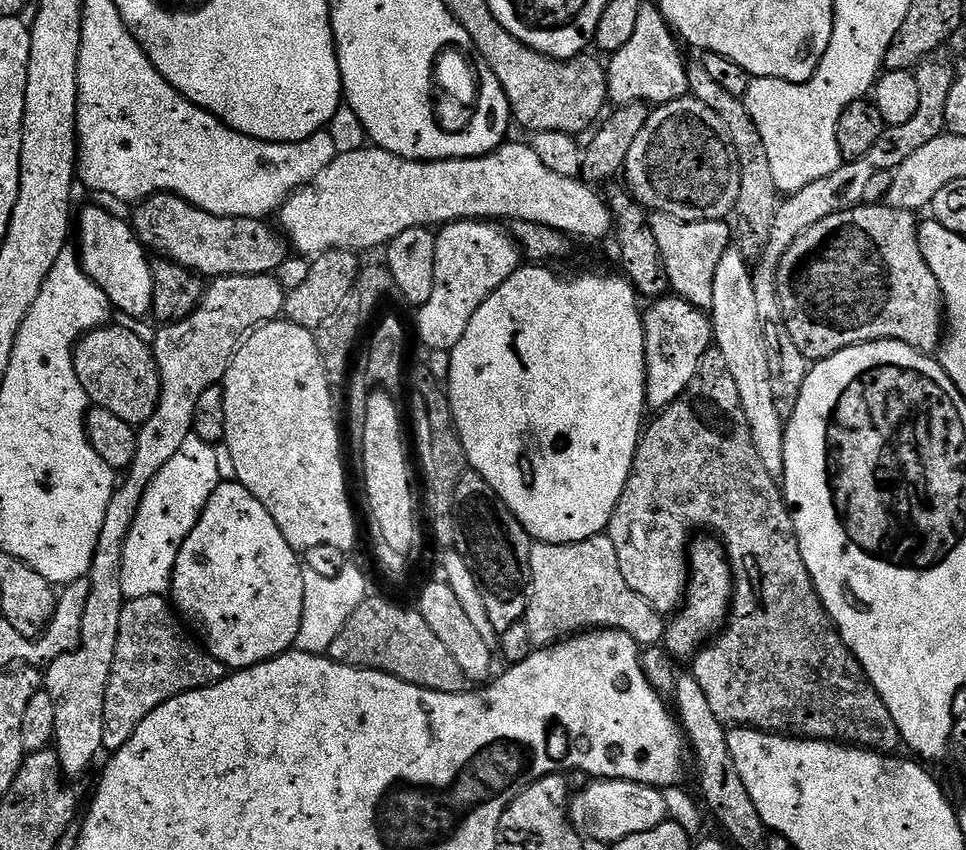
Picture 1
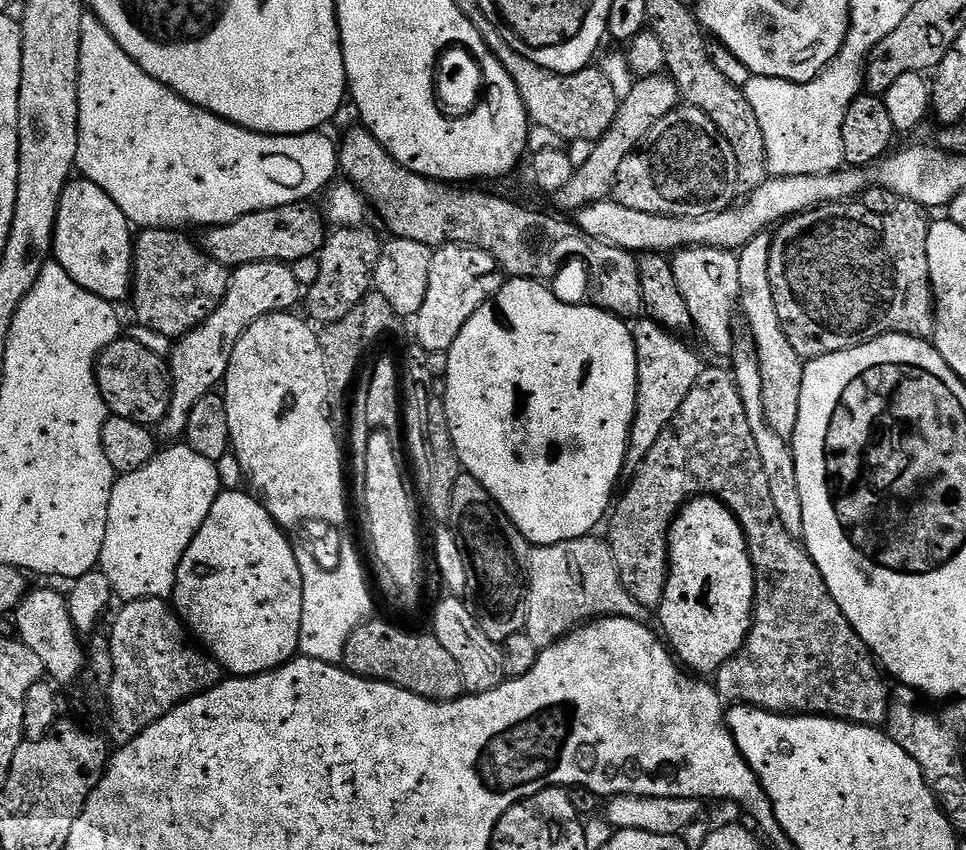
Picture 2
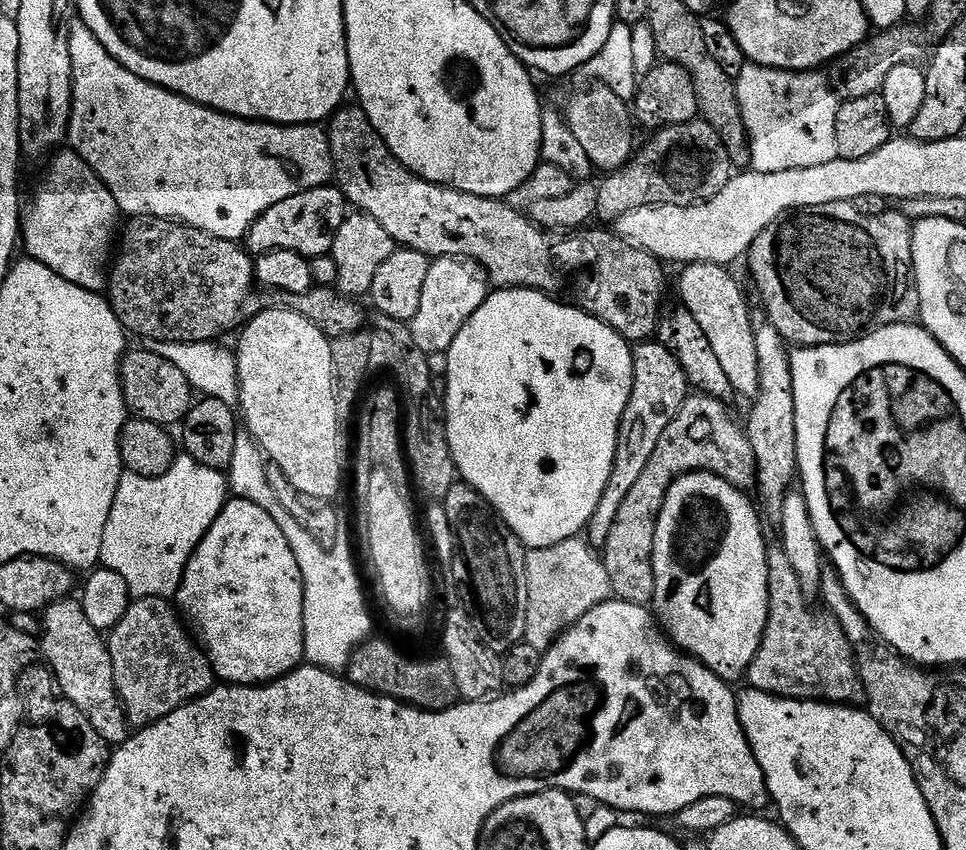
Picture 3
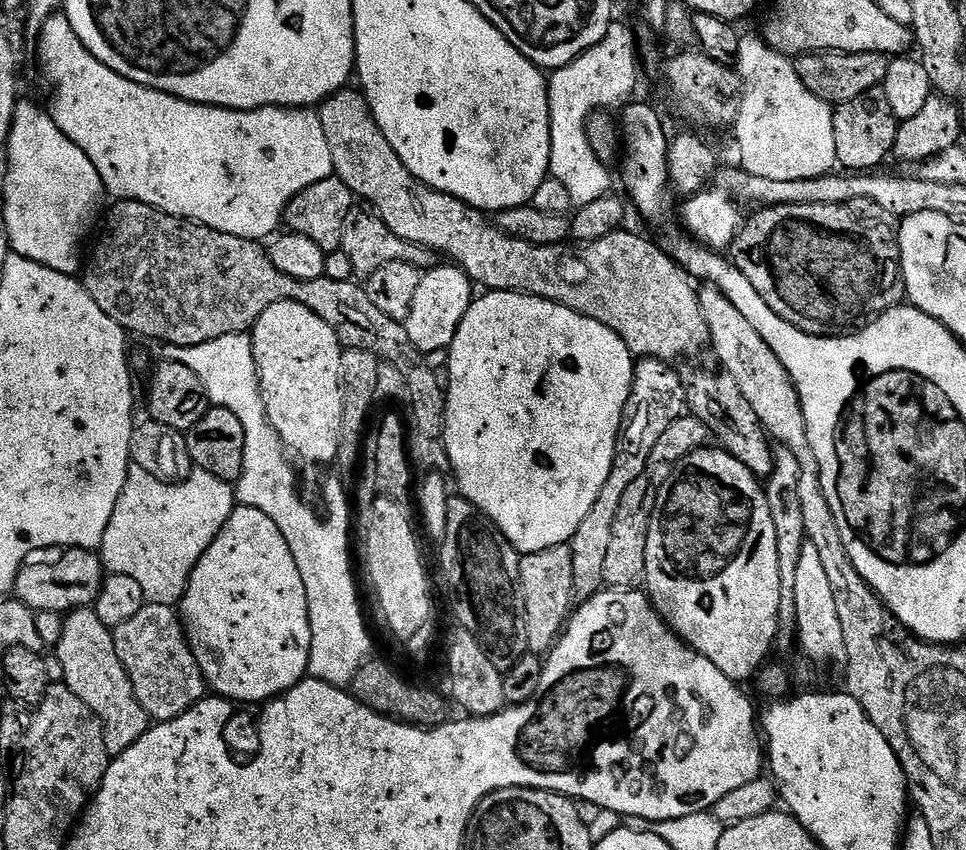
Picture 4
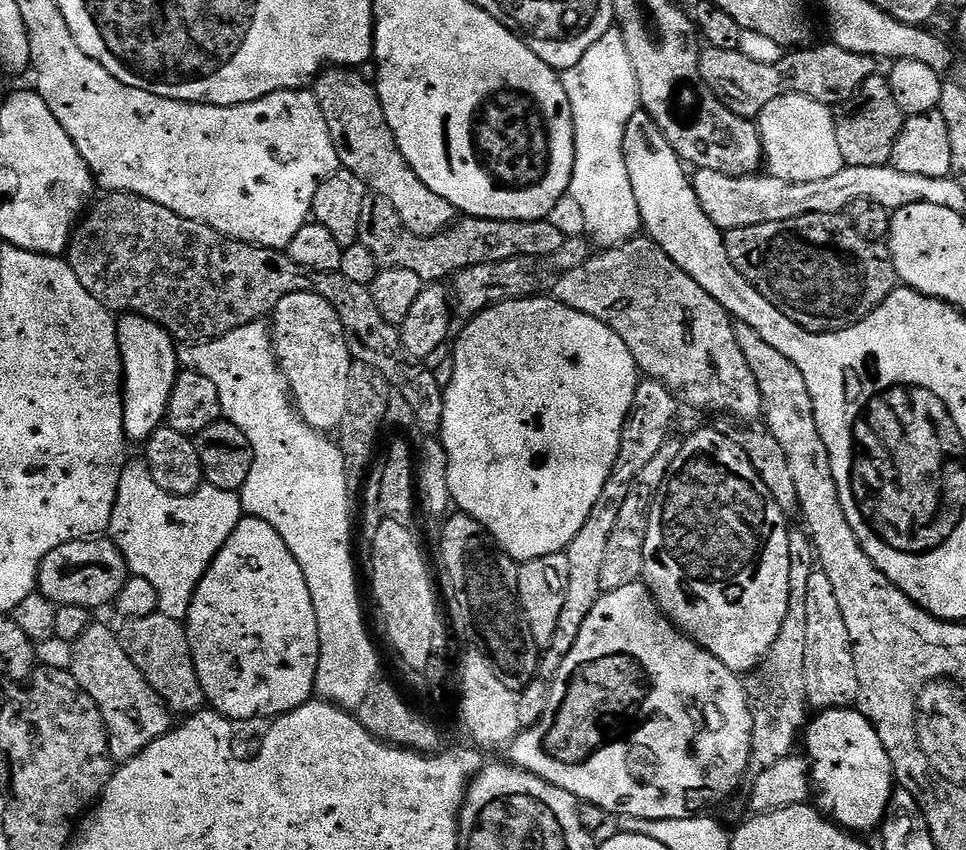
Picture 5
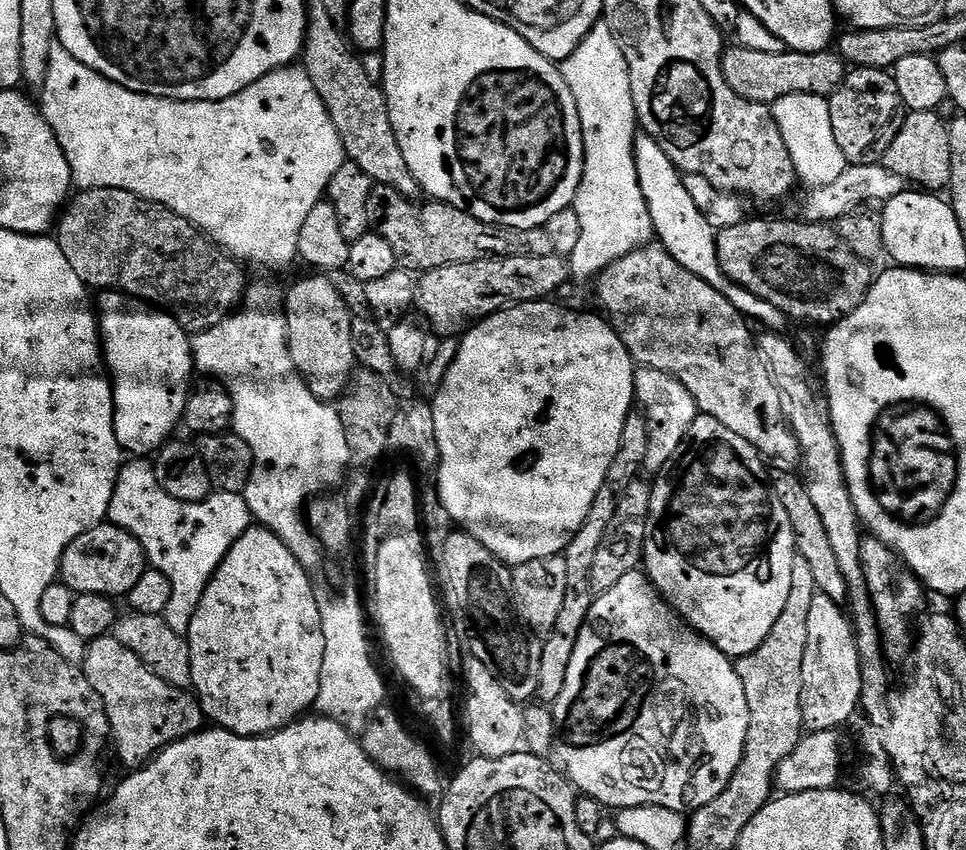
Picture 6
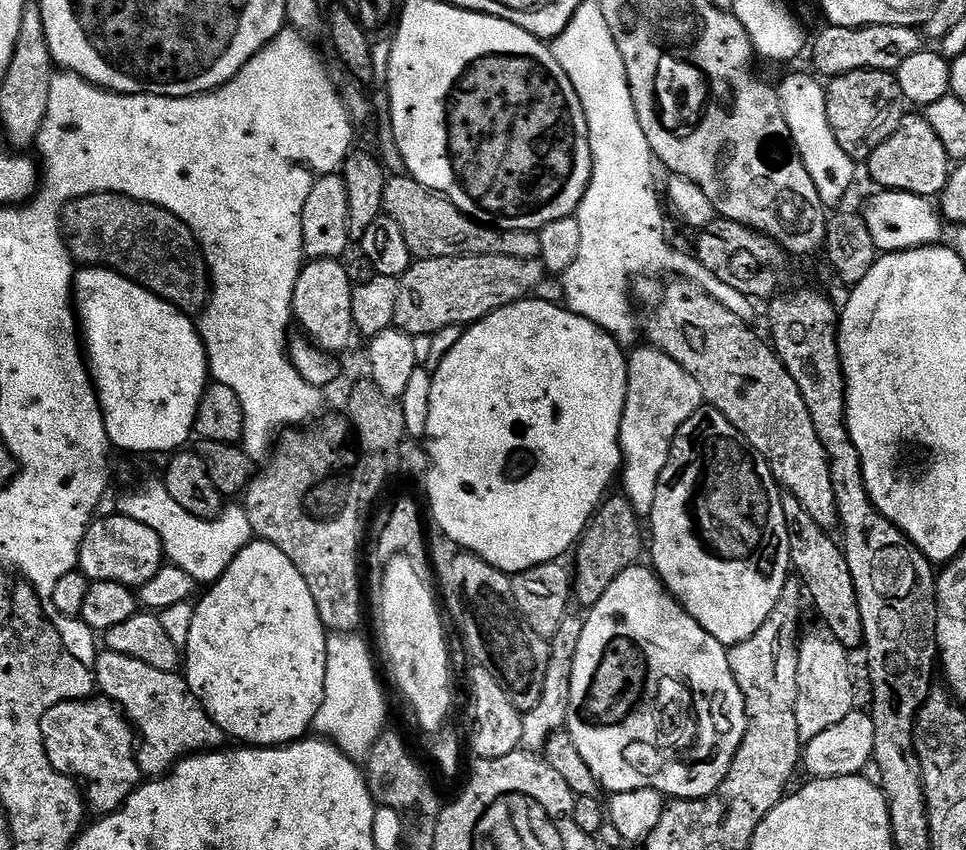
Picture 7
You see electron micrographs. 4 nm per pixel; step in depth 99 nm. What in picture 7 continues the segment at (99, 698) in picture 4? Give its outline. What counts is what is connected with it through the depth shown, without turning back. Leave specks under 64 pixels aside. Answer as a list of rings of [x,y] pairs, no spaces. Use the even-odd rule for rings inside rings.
[[[104,650],[97,655],[94,675],[97,689],[122,709],[138,737],[136,761],[141,777],[167,776],[179,760],[225,747],[224,731],[206,714],[179,671],[154,670],[138,658]]]

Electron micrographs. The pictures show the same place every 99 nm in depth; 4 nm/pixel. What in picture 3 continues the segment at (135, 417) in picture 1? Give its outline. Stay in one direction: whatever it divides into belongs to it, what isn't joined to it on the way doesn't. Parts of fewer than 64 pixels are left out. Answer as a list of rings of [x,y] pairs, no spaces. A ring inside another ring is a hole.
[[[129,351],[120,361],[120,385],[131,415],[155,424],[179,425],[187,418],[194,403],[194,389],[184,369],[175,359],[167,360],[156,352]]]

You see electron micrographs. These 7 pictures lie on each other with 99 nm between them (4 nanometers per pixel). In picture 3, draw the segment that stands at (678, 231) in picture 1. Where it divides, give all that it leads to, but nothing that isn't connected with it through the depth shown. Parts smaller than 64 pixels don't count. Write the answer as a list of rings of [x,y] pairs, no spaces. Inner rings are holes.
[[[689,264],[681,272],[679,303],[688,307],[706,338],[710,338],[710,350],[714,350],[726,378],[730,378],[733,393],[741,392],[747,398],[759,396],[762,377],[758,350],[754,350],[752,312],[739,282],[723,264]]]

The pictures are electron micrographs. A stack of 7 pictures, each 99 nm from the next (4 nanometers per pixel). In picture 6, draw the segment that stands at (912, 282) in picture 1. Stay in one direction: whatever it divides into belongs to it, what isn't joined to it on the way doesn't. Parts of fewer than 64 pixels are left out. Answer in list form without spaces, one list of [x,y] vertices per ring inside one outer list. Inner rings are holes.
[[[746,218],[738,226],[730,226],[729,228],[719,229],[716,233],[716,254],[720,263],[720,270],[723,272],[727,280],[732,280],[738,286],[742,286],[750,294],[754,294],[758,298],[762,298],[766,302],[770,302],[770,306],[774,306],[789,321],[805,320],[808,324],[824,324],[823,326],[831,326],[838,320],[843,320],[845,316],[849,316],[853,310],[864,300],[872,286],[874,272],[871,272],[869,261],[858,258],[858,254],[854,254],[846,242],[842,242],[842,238],[837,234],[835,227],[828,222],[812,222],[816,224],[803,224],[800,220],[752,220]]]

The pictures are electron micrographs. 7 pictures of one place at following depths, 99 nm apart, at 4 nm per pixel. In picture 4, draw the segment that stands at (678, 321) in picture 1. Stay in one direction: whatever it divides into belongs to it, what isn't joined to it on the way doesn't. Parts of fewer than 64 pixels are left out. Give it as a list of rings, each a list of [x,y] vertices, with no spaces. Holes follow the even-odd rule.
[[[640,358],[635,361],[632,374],[630,398],[624,407],[624,422],[620,425],[620,437],[616,439],[616,453],[610,470],[610,478],[606,478],[606,486],[602,486],[602,494],[598,494],[598,502],[590,506],[590,514],[582,518],[578,530],[574,530],[570,547],[574,558],[574,590],[573,597],[583,602],[595,596],[605,587],[602,565],[606,562],[606,553],[610,547],[610,538],[614,535],[614,517],[618,515],[618,506],[622,502],[622,494],[636,479],[642,470],[646,470],[646,462],[650,462],[650,450],[662,438],[663,432],[686,412],[686,394],[680,381],[679,371],[666,360]]]

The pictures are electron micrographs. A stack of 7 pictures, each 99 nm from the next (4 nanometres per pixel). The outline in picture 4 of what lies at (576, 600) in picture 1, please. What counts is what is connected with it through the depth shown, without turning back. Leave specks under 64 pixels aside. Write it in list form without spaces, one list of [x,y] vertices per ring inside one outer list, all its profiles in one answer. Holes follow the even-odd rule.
[[[568,544],[550,550],[529,552],[520,557],[520,585],[524,595],[526,642],[529,653],[544,654],[563,633],[574,608],[574,558]]]

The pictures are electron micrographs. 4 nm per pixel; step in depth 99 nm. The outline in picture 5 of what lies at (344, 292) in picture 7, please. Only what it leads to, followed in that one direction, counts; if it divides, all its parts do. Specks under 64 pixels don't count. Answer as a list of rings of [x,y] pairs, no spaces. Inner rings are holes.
[[[313,292],[286,294],[271,313],[270,331],[276,362],[300,418],[325,434],[339,429],[348,405],[348,375],[354,361],[349,338],[334,306]]]

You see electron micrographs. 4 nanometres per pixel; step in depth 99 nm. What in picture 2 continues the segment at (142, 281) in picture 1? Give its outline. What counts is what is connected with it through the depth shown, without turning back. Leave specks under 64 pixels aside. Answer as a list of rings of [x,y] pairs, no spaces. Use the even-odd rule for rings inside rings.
[[[73,178],[68,181],[62,194],[62,202],[58,210],[58,218],[56,219],[56,229],[54,230],[54,238],[52,239],[52,251],[54,253],[55,263],[62,266],[62,270],[66,270],[66,274],[70,274],[70,278],[74,278],[74,282],[78,282],[78,286],[82,286],[86,290],[90,290],[90,294],[98,294],[98,298],[103,300],[111,300],[113,302],[127,301],[132,290],[132,246],[134,243],[133,225],[126,218],[123,208],[118,206],[118,202],[114,202],[114,198],[110,198],[110,194],[106,194],[106,190],[102,190],[102,186],[94,186],[94,182],[83,178]]]

